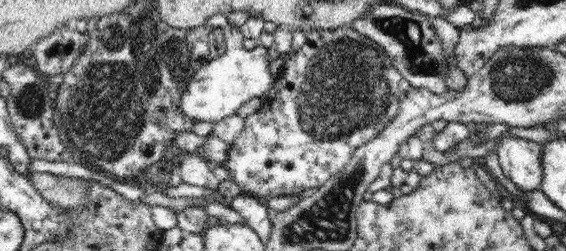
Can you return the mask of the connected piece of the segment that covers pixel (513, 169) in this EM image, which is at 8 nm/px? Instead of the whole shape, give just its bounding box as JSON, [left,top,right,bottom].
[497,138,542,192]

